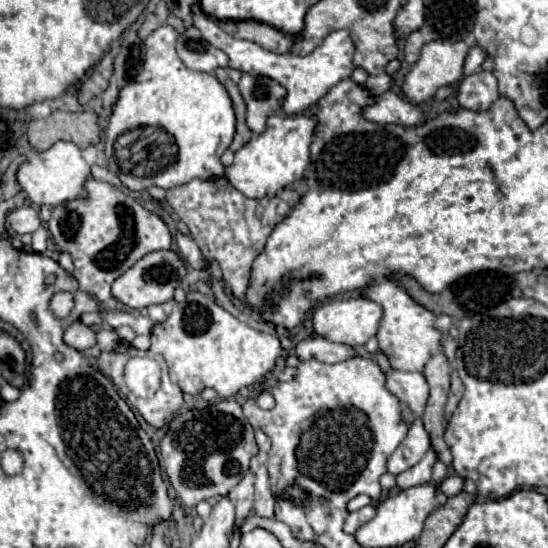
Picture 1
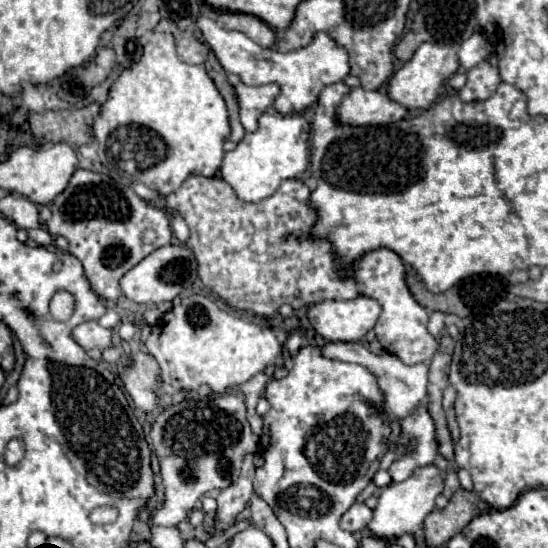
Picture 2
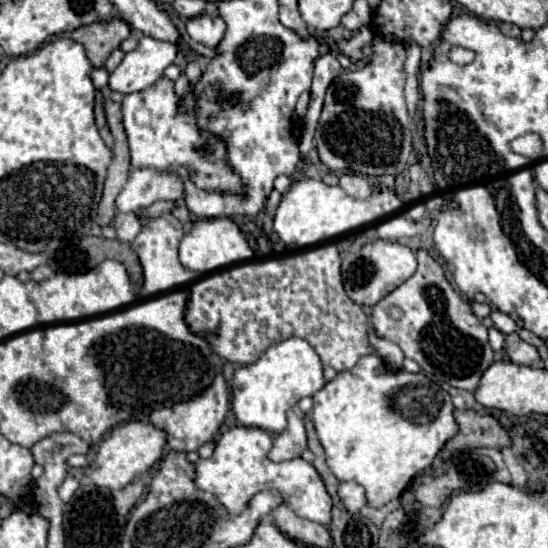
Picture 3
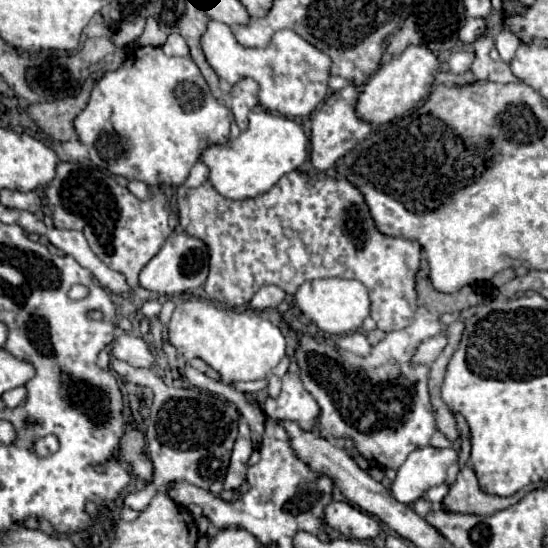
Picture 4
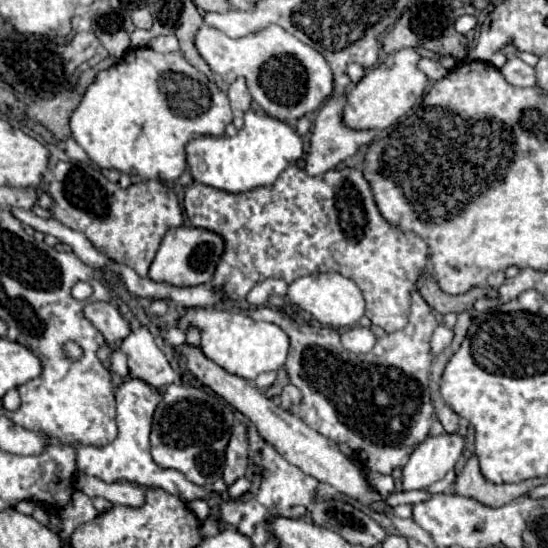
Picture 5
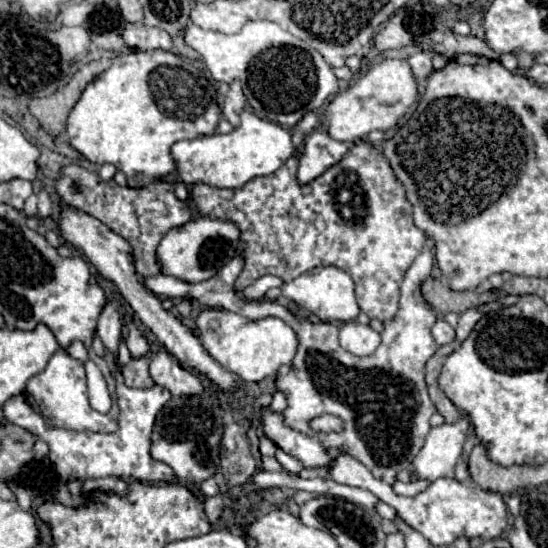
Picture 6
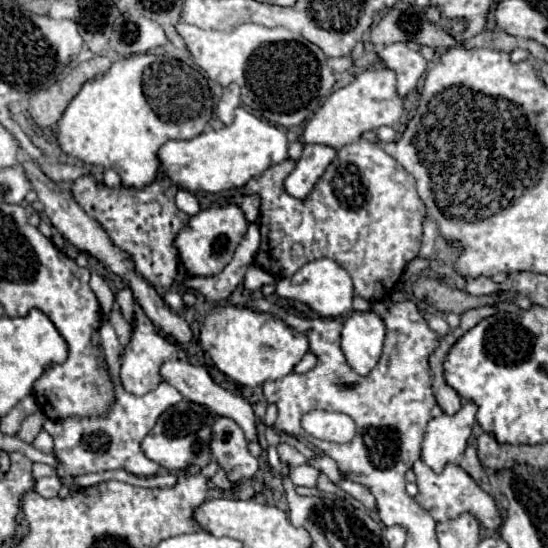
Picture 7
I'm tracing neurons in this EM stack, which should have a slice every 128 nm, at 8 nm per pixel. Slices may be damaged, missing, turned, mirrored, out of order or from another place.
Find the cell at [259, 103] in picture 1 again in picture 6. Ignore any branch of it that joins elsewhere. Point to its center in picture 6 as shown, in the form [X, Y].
[235, 102]

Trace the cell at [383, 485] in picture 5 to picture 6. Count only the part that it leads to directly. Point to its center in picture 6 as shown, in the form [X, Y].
[414, 487]

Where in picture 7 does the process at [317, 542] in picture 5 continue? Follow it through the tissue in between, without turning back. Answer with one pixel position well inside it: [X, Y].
[266, 534]

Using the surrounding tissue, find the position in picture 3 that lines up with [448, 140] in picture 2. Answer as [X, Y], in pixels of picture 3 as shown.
[90, 389]

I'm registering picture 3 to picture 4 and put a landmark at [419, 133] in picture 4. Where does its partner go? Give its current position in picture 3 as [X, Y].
[119, 398]

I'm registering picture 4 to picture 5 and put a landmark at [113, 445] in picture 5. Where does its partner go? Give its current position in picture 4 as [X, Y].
[113, 445]

